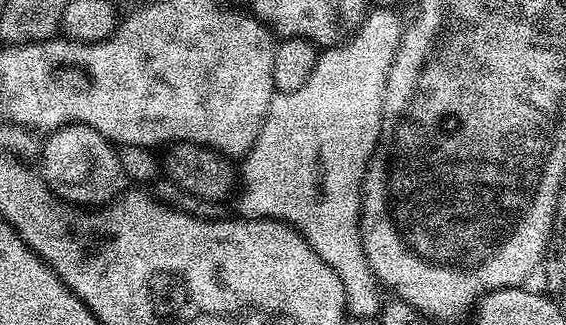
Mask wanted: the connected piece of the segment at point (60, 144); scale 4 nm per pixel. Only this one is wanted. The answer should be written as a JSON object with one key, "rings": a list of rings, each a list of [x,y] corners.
{"rings":[[[73,123],[52,131],[46,138],[39,172],[49,189],[63,202],[83,208],[100,208],[120,193],[125,177],[116,147],[97,129]]]}

